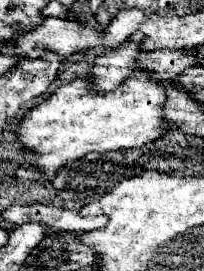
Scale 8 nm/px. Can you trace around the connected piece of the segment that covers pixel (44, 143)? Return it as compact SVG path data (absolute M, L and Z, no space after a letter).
M134 72L108 94L90 92L88 86L88 78L76 78L60 86L50 98L30 108L16 128L20 146L38 156L32 160L32 166L40 168L42 180L46 180L46 172L58 172L88 152L140 148L158 140L166 130L166 122L162 120L166 90L160 82L146 78L142 72Z

